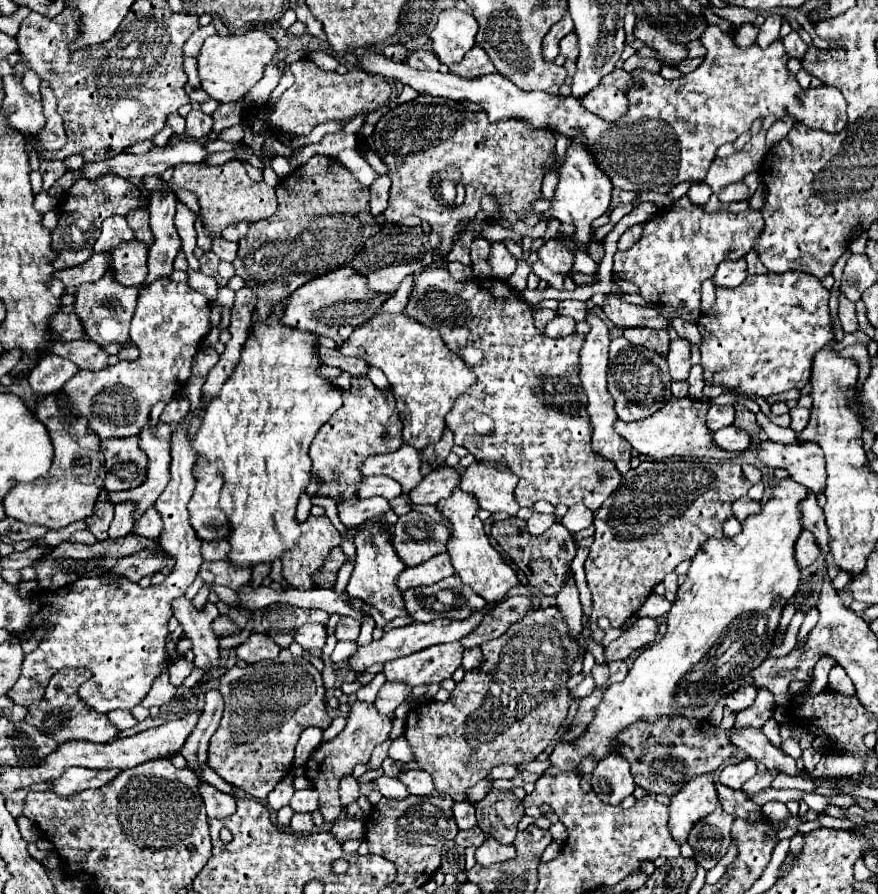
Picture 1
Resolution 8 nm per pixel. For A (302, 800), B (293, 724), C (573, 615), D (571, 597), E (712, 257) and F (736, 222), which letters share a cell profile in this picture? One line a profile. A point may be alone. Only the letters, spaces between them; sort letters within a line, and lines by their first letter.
A
B
C D
E F

